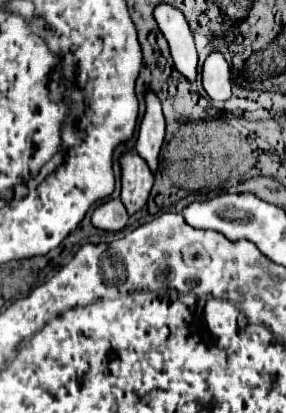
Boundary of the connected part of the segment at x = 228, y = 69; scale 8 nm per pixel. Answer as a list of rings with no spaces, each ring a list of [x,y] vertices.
[[[212,50],[202,64],[202,86],[212,100],[232,96],[232,66],[220,50]]]

